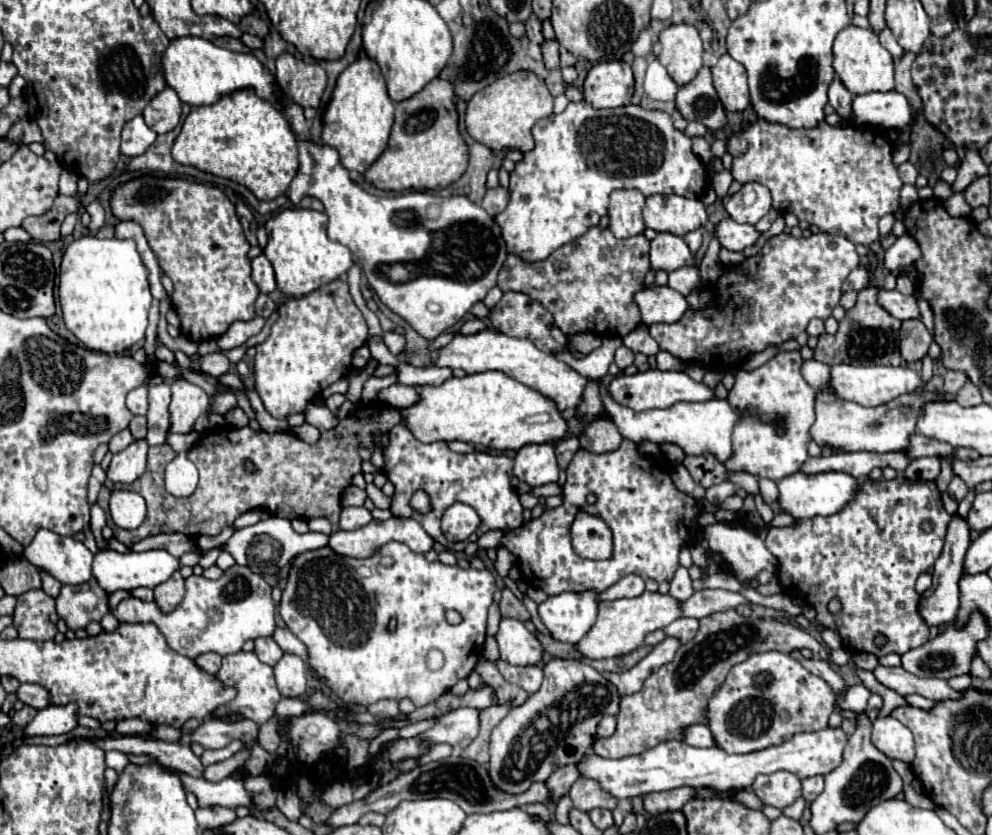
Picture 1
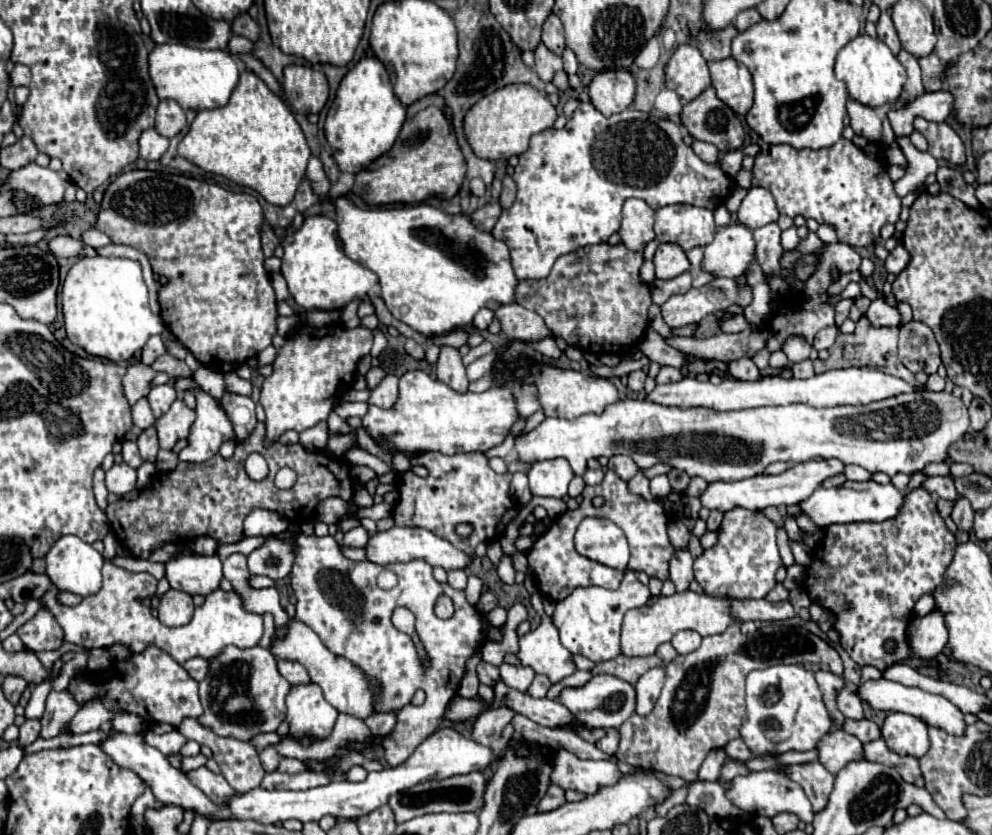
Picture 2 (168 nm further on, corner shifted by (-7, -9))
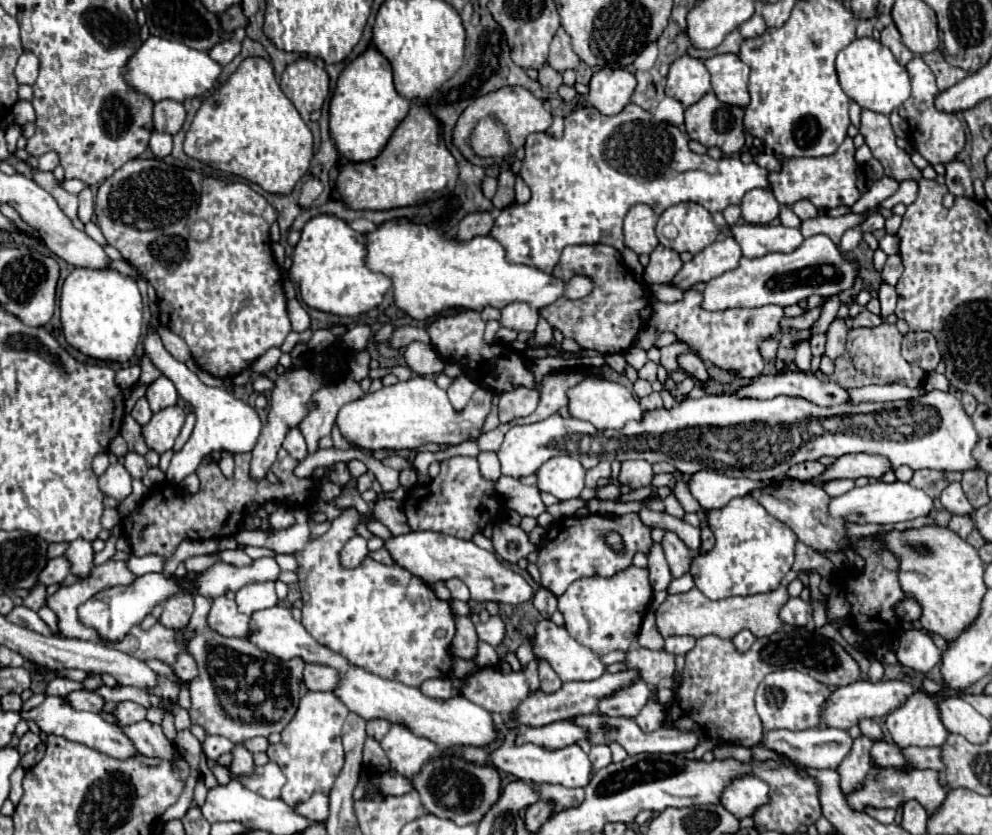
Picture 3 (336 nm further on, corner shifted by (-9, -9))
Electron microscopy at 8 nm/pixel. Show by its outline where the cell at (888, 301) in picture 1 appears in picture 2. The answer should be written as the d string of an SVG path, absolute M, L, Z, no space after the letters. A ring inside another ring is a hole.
M873 300L869 310L865 312L865 318L873 324L873 326L897 326L901 316L899 310L889 306L885 300Z

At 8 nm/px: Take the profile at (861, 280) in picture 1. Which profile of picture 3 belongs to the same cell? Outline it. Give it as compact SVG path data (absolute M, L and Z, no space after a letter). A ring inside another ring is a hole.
M835 318L827 330L827 348L825 354L835 360L845 352L845 338L847 338L849 328L845 326L845 318Z

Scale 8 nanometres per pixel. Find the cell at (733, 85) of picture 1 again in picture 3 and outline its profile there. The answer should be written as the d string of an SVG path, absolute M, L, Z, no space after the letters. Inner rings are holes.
M719 54L705 60L715 96L731 106L749 106L749 66L737 54Z

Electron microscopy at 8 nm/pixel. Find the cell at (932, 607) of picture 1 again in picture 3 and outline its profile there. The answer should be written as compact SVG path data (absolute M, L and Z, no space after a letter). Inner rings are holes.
M909 628L899 638L897 660L917 672L929 672L941 660L941 652L931 638L931 634L923 628Z

